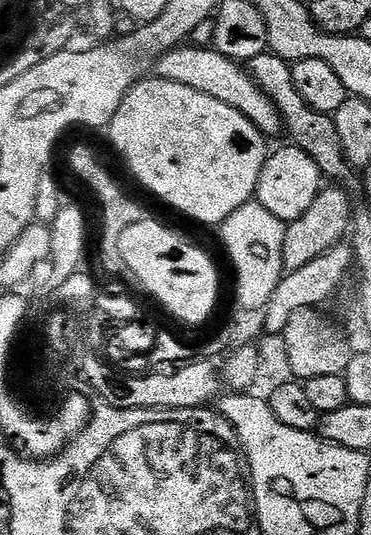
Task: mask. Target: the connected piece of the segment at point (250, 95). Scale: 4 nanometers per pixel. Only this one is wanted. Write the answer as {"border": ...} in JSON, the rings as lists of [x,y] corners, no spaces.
{"border":[[[180,46],[169,50],[154,61],[153,72],[158,79],[177,82],[181,86],[189,86],[189,90],[201,90],[201,94],[209,94],[209,98],[217,98],[217,102],[225,102],[225,106],[233,106],[257,130],[268,138],[284,131],[282,115],[274,102],[266,96],[261,86],[254,81],[246,67],[230,60],[213,46]]]}

